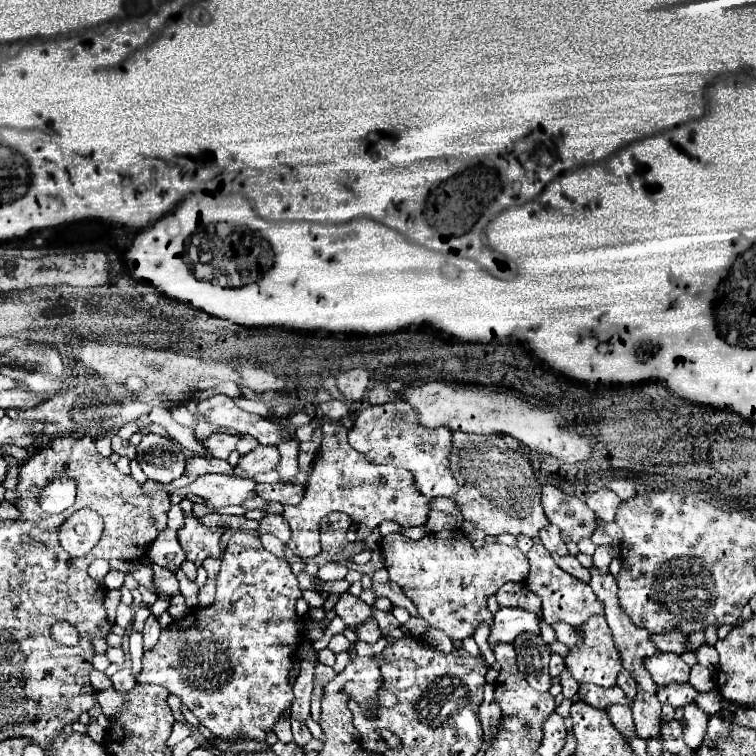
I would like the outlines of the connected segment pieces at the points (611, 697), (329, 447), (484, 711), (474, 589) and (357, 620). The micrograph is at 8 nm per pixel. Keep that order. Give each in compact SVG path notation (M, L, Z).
M582 683L580 689L578 689L578 697L586 703L590 703L592 707L598 707L598 709L606 709L614 703L632 703L630 699L626 699L626 695L622 695L622 689L618 689L618 685L614 687L598 687L598 685L588 685L588 683Z
M330 421L322 425L320 449L314 457L312 475L306 483L304 499L298 505L284 505L284 519L290 523L292 541L302 559L312 559L320 553L320 519L340 511L352 517L358 541L366 539L384 519L396 521L402 527L424 525L430 511L430 499L420 495L414 487L412 473L392 465L368 463L362 453L350 447L348 429L342 423Z
M486 683L484 685L484 701L480 705L480 721L482 721L482 729L484 729L484 737L482 737L484 743L482 743L480 751L484 751L488 747L488 741L494 735L498 717L500 717L500 711L498 711L498 705L494 703L494 685Z
M444 529L438 533L428 533L420 541L406 539L400 533L392 533L380 539L380 551L384 557L384 567L390 573L390 581L400 585L404 595L416 605L418 613L436 629L442 629L450 639L464 639L472 635L480 621L490 621L492 613L486 607L486 599L494 595L508 581L524 581L528 575L528 559L518 547L508 547L502 543L486 544L476 549L464 531Z
M344 593L340 597L340 601L336 603L334 611L336 611L336 615L340 615L344 619L346 627L350 627L350 629L354 629L356 625L360 625L362 621L372 617L370 605L366 605L364 601L360 601L358 597L354 597L350 593Z

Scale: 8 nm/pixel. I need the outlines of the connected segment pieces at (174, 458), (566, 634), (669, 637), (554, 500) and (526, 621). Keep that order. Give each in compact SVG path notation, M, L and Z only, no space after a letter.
M148 433L136 447L136 461L148 479L170 483L184 473L186 459L192 453L184 449L176 439Z
M552 623L552 629L556 631L556 637L558 637L564 645L568 645L568 647L574 647L574 643L578 641L574 627L570 627L570 625L566 625L566 623Z
M670 631L670 633L662 633L662 635L652 635L652 639L662 653L666 653L666 651L672 651L672 653L688 651L688 635L686 633Z
M552 485L542 487L542 509L548 521L558 525L560 531L570 535L576 543L582 537L590 537L596 527L596 515L584 501L574 495L566 495Z
M498 609L494 613L492 629L488 643L494 649L498 643L512 643L518 633L540 633L538 627L538 617L530 611L522 609Z

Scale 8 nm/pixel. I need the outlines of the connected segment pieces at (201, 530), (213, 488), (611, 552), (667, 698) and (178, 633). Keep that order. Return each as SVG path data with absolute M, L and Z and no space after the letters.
M184 515L184 525L178 529L178 541L186 553L186 559L200 563L208 555L220 557L220 539L222 531L202 525L202 521L194 515Z
M200 475L194 483L172 495L172 503L180 503L188 493L206 499L210 505L242 505L246 499L254 499L254 479L236 475Z
M612 543L612 545L600 545L600 547L596 547L596 553L594 553L594 563L598 563L598 569L602 569L602 571L608 571L608 565L610 565L610 561L618 555L618 551L620 551L620 547L618 547L618 543Z
M670 683L668 687L658 687L658 699L662 703L670 703L674 709L694 703L696 691L690 683Z
M244 531L232 533L222 555L222 569L216 575L214 603L198 607L162 629L158 643L144 651L142 671L136 681L162 685L170 693L178 695L198 721L216 737L232 741L238 737L244 741L264 741L264 733L284 719L292 701L292 659L302 641L298 627L300 617L296 615L294 605L300 597L302 591L286 559L268 553L256 535Z

